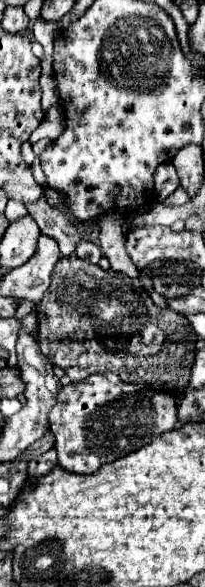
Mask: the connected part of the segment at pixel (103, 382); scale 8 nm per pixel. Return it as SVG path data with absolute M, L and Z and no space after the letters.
M96 373L82 383L70 383L60 389L48 413L50 431L56 439L58 465L80 475L96 473L104 463L126 457L162 433L172 431L178 423L176 411L176 397L122 383L116 373Z

